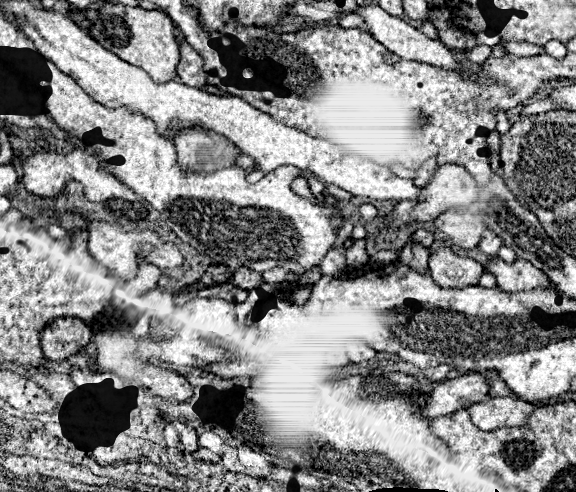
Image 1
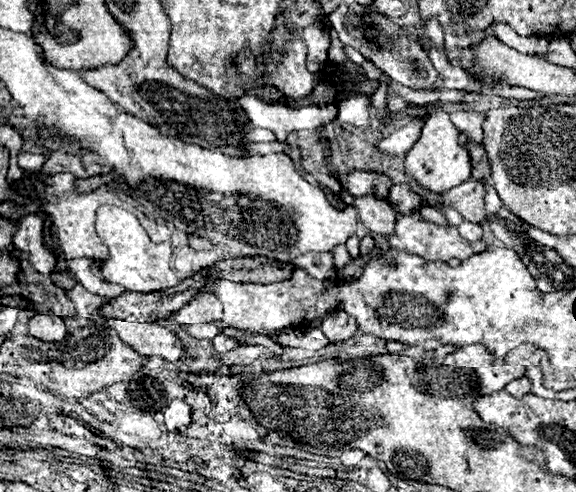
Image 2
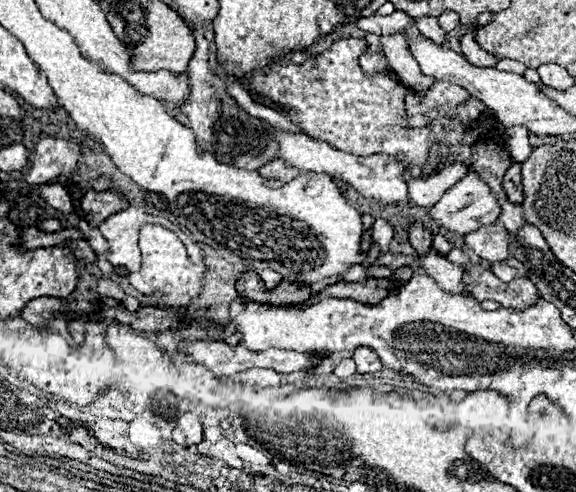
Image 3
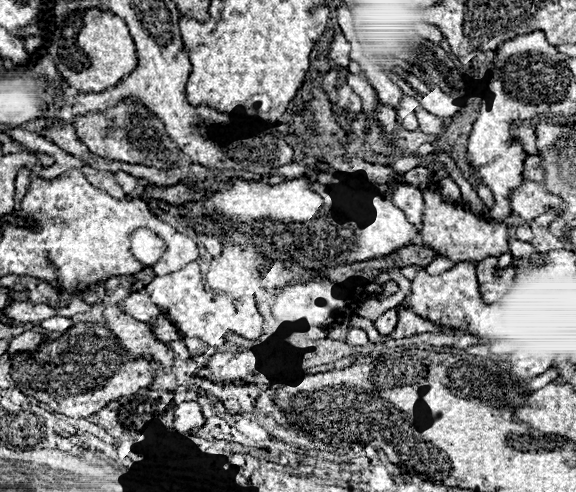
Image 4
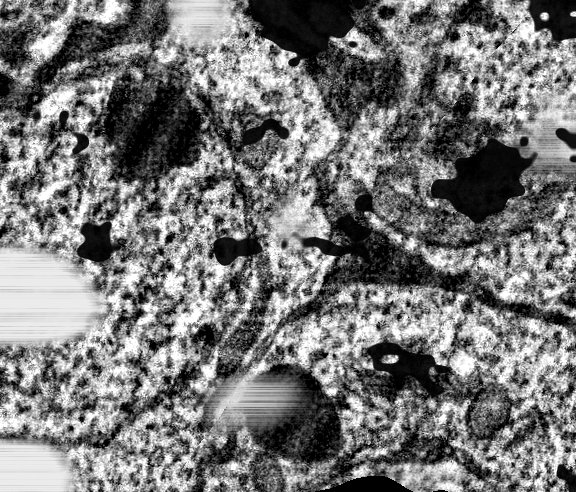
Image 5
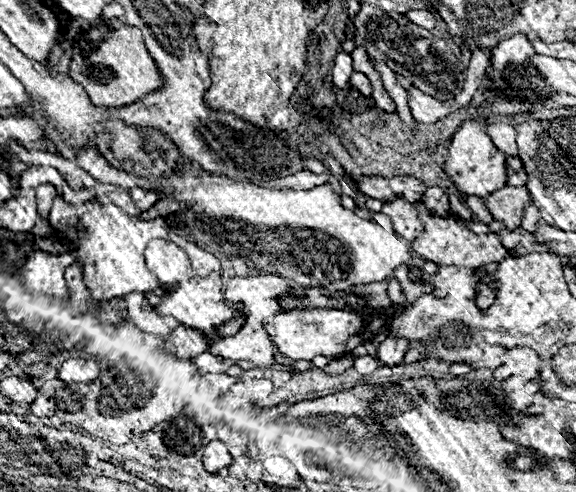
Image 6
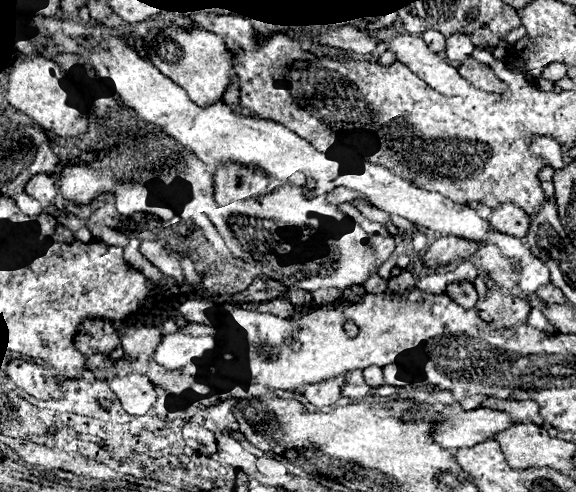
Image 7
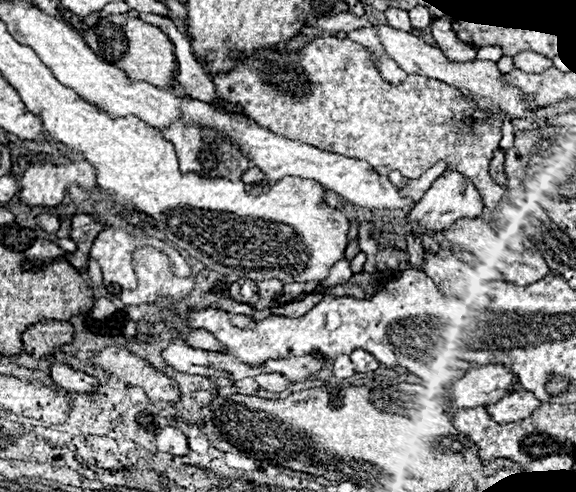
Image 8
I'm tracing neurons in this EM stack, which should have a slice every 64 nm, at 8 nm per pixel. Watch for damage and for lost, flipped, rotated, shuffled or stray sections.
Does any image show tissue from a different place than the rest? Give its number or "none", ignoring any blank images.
5

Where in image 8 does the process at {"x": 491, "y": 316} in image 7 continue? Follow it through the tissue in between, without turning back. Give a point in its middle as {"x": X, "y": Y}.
{"x": 455, "y": 279}

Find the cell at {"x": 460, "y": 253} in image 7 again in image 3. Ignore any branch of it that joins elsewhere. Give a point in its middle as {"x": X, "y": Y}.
{"x": 469, "y": 205}

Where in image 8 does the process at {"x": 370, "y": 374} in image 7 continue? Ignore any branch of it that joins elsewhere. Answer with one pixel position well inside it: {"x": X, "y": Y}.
{"x": 342, "y": 369}

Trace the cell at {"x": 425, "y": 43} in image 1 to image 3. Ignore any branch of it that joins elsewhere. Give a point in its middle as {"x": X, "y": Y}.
{"x": 516, "y": 103}

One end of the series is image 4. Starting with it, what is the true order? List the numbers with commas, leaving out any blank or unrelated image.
4, 6, 2, 3, 8, 1, 7

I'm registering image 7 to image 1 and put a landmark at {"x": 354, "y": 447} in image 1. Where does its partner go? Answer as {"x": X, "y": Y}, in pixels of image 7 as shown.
{"x": 372, "y": 463}

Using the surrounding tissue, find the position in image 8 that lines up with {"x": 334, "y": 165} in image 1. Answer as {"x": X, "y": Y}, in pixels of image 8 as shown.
{"x": 336, "y": 178}

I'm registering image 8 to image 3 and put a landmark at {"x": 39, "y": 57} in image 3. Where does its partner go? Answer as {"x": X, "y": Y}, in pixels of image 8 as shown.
{"x": 16, "y": 83}

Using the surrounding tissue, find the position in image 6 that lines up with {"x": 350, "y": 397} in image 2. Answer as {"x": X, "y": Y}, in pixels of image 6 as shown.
{"x": 370, "y": 424}

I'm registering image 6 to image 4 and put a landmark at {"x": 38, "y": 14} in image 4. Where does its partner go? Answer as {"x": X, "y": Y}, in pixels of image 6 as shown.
{"x": 53, "y": 32}

